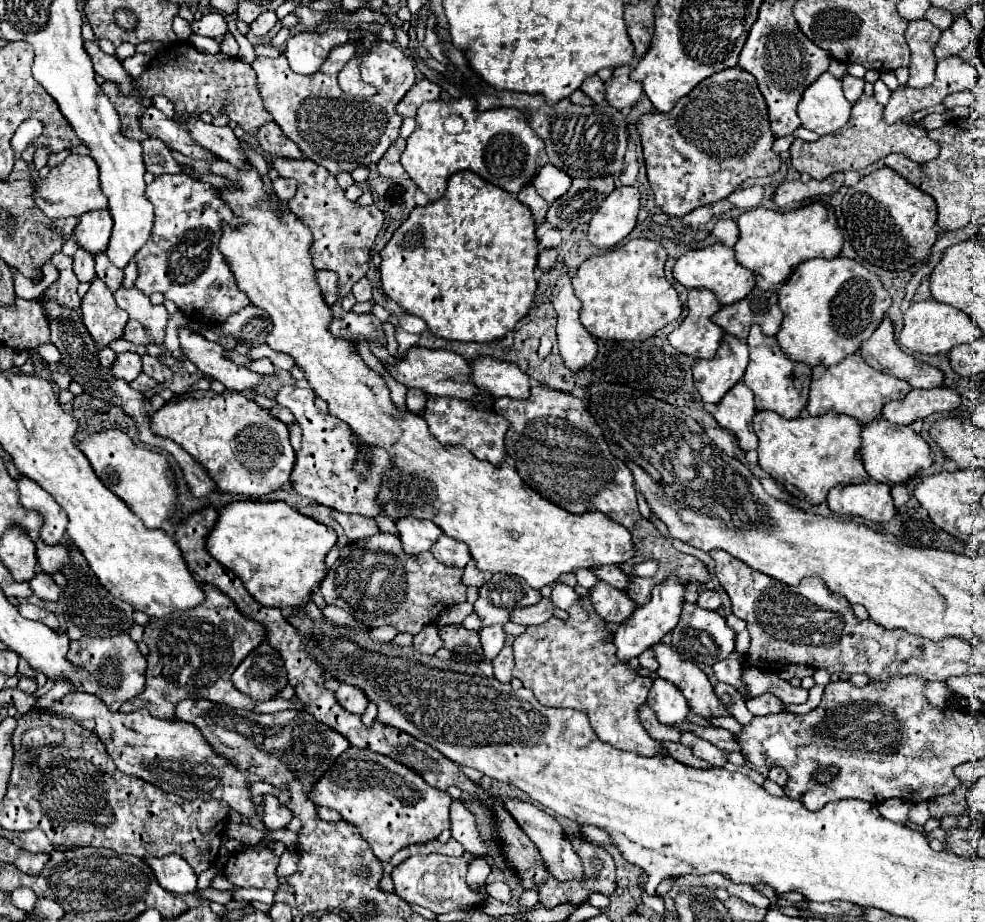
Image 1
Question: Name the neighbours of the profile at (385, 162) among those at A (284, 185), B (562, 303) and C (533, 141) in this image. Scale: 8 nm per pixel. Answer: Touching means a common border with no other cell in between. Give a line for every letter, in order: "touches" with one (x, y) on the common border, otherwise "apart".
A: apart
B: apart
C: touches (400, 156)

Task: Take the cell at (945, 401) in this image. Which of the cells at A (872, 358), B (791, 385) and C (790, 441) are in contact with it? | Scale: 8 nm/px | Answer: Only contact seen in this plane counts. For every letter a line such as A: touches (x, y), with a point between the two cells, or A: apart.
A: touches (926, 389)
B: apart
C: apart

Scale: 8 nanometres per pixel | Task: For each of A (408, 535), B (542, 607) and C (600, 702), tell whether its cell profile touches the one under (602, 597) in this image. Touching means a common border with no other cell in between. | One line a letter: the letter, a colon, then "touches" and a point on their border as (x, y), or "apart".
A: apart
B: apart
C: touches (595, 610)

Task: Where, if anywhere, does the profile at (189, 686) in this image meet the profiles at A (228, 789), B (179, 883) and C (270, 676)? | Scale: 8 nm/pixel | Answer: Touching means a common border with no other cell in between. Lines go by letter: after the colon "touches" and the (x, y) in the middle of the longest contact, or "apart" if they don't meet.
A: touches (148, 712)
B: apart
C: touches (235, 669)

